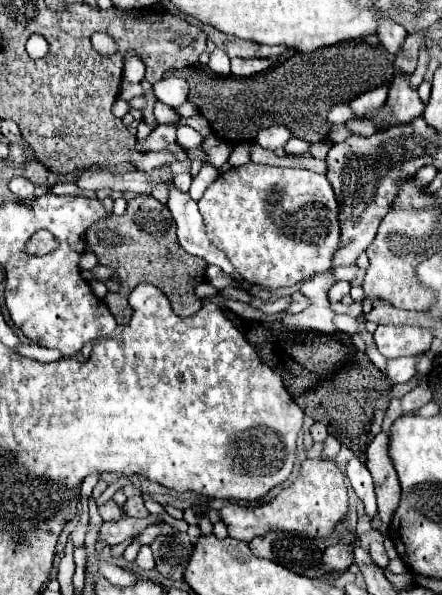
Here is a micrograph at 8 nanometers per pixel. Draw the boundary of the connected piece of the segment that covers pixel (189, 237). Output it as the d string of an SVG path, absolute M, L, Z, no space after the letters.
M172 180L166 182L166 186L168 186L166 206L170 208L178 224L178 246L192 256L206 258L208 264L220 266L226 274L234 276L236 280L242 280L238 272L234 270L234 266L230 264L230 260L226 258L226 254L222 254L222 250L212 246L210 240L206 238L206 232L202 230L202 216L198 212L196 200L192 200L188 192L180 192Z

